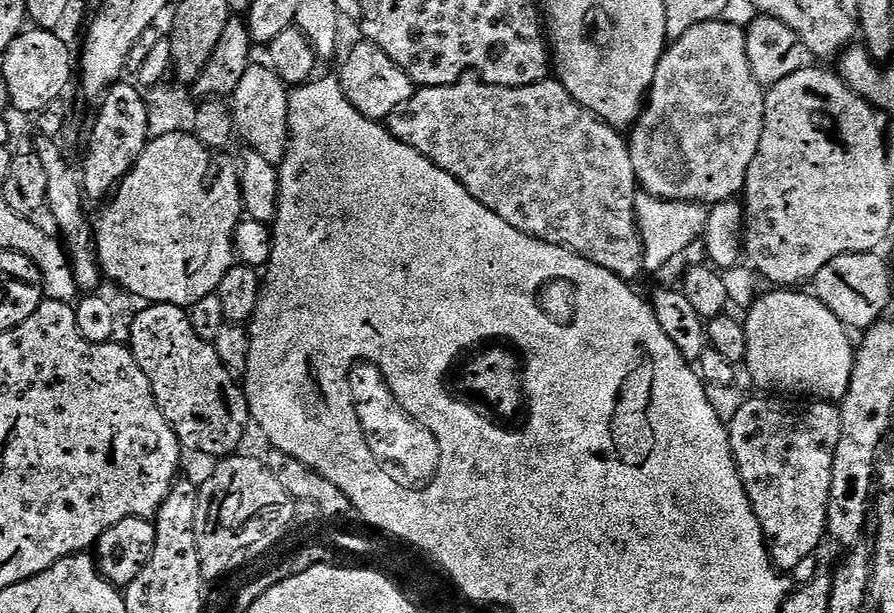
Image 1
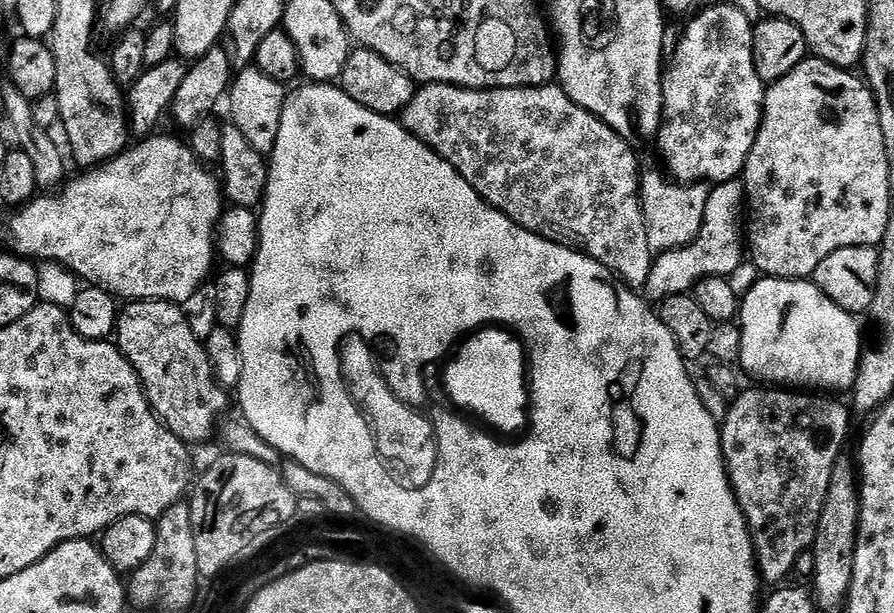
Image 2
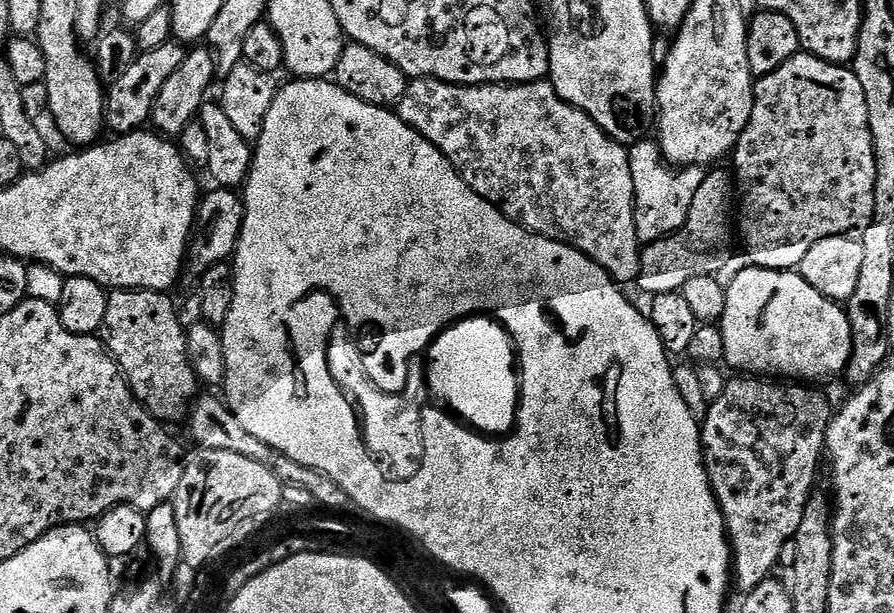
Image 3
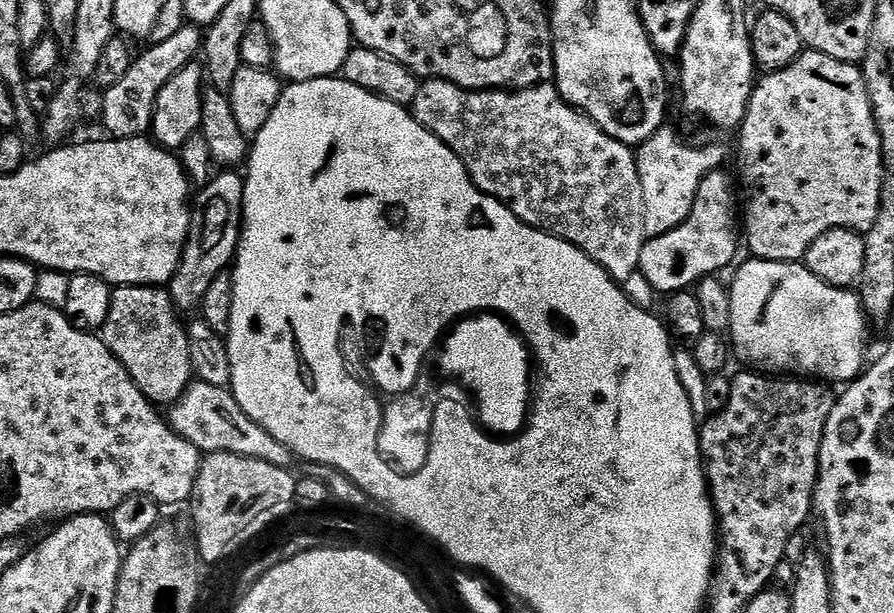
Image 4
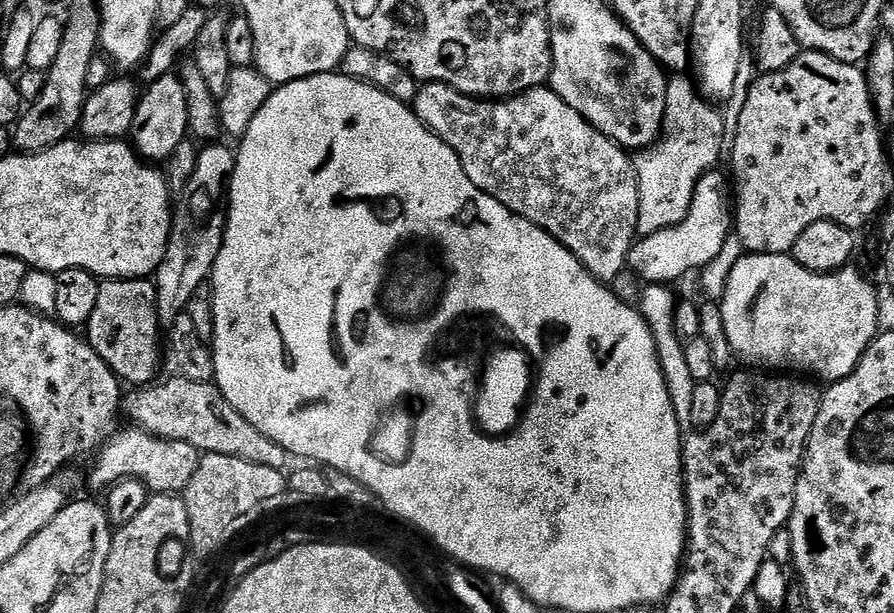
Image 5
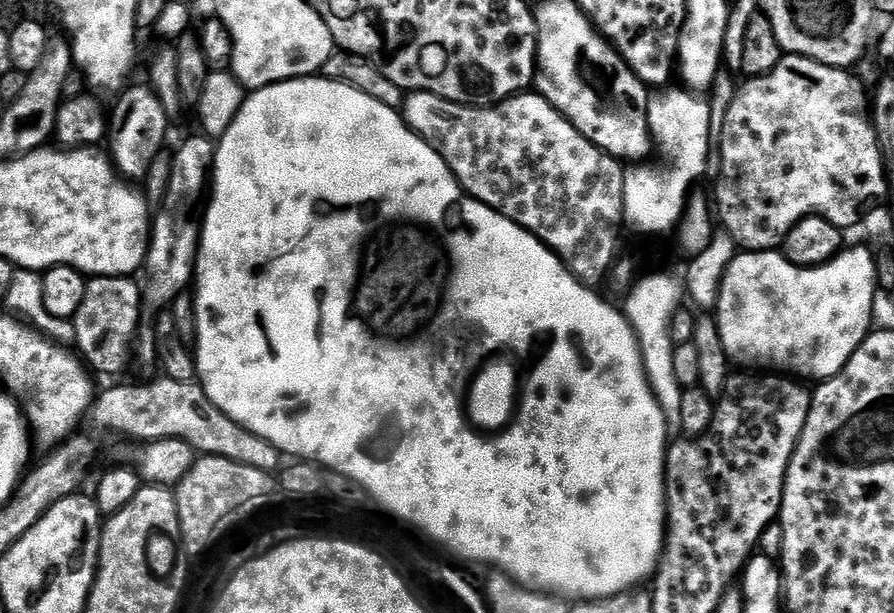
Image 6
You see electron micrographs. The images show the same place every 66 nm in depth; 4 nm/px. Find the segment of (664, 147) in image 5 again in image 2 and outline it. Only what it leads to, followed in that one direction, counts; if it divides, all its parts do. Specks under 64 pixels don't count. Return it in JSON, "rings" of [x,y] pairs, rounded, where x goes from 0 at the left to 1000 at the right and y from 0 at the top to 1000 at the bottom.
{"rings":[[[723,281],[717,289],[716,334],[724,378],[724,398],[732,414],[762,405],[780,387],[793,312],[793,302],[789,299],[762,302],[745,290],[743,294],[734,281]]]}

